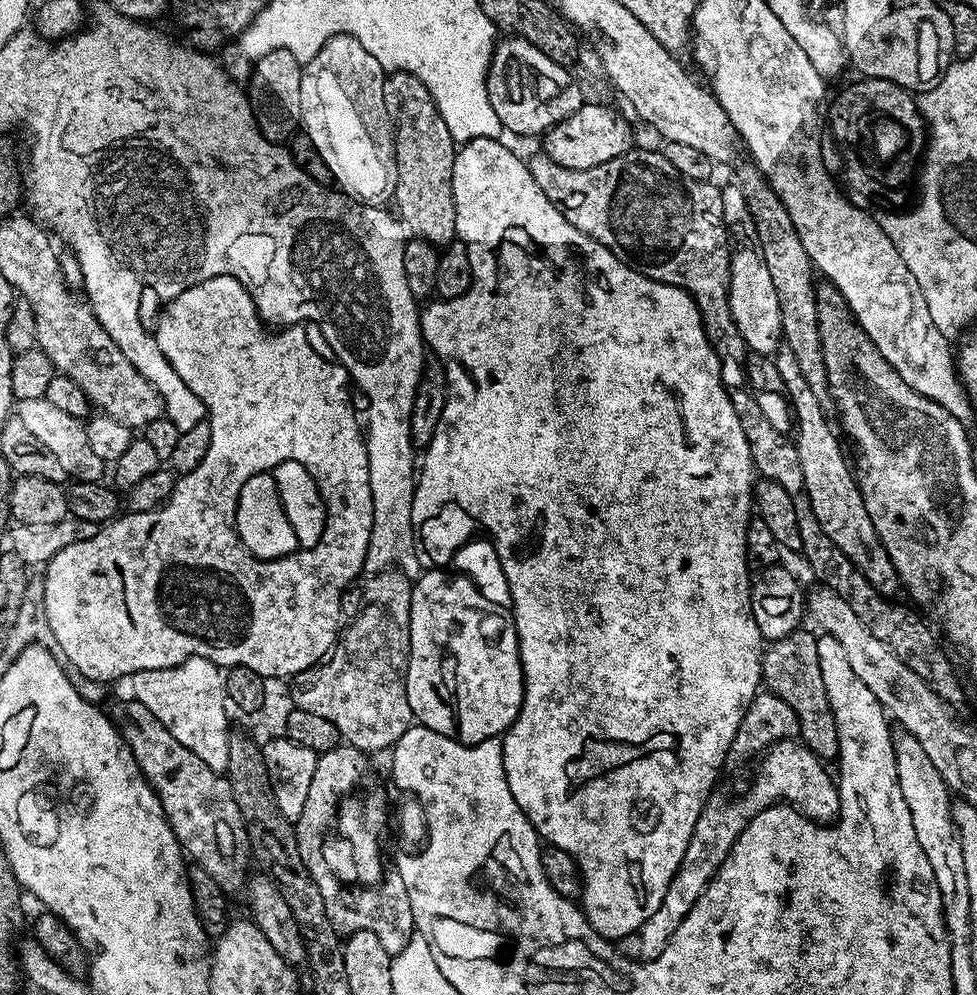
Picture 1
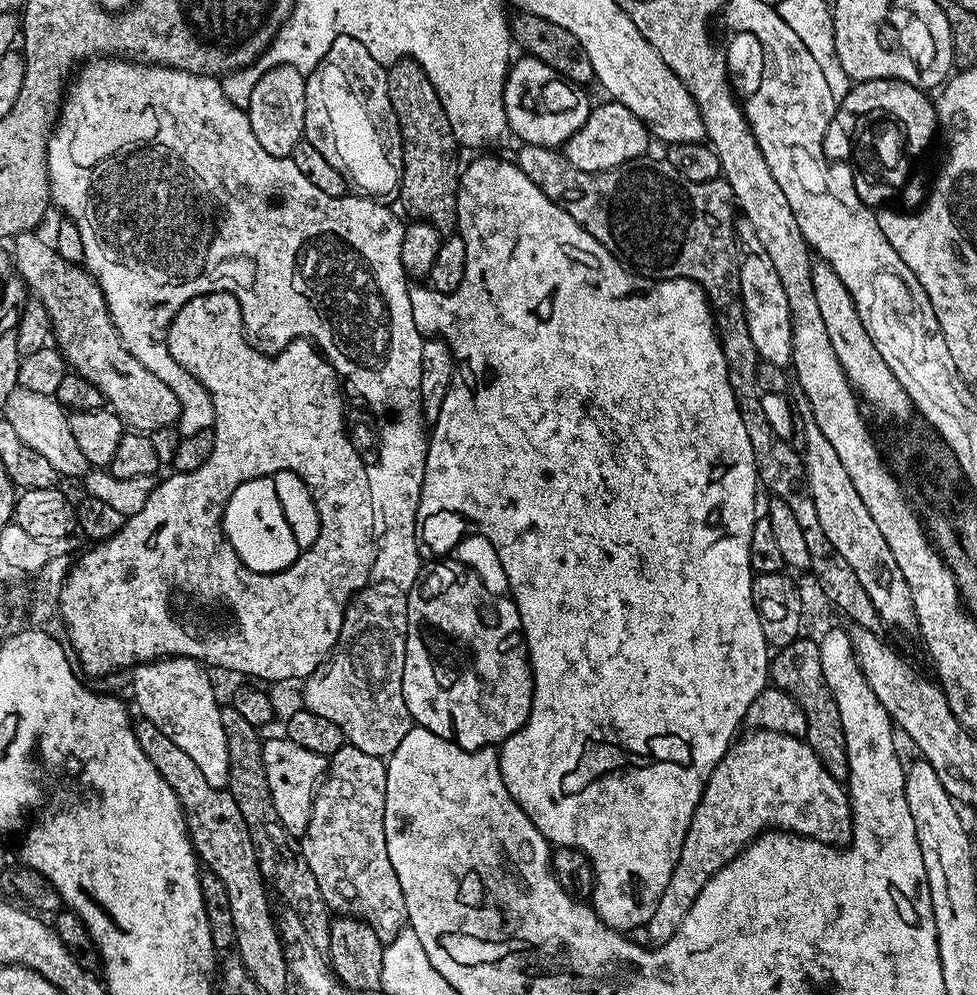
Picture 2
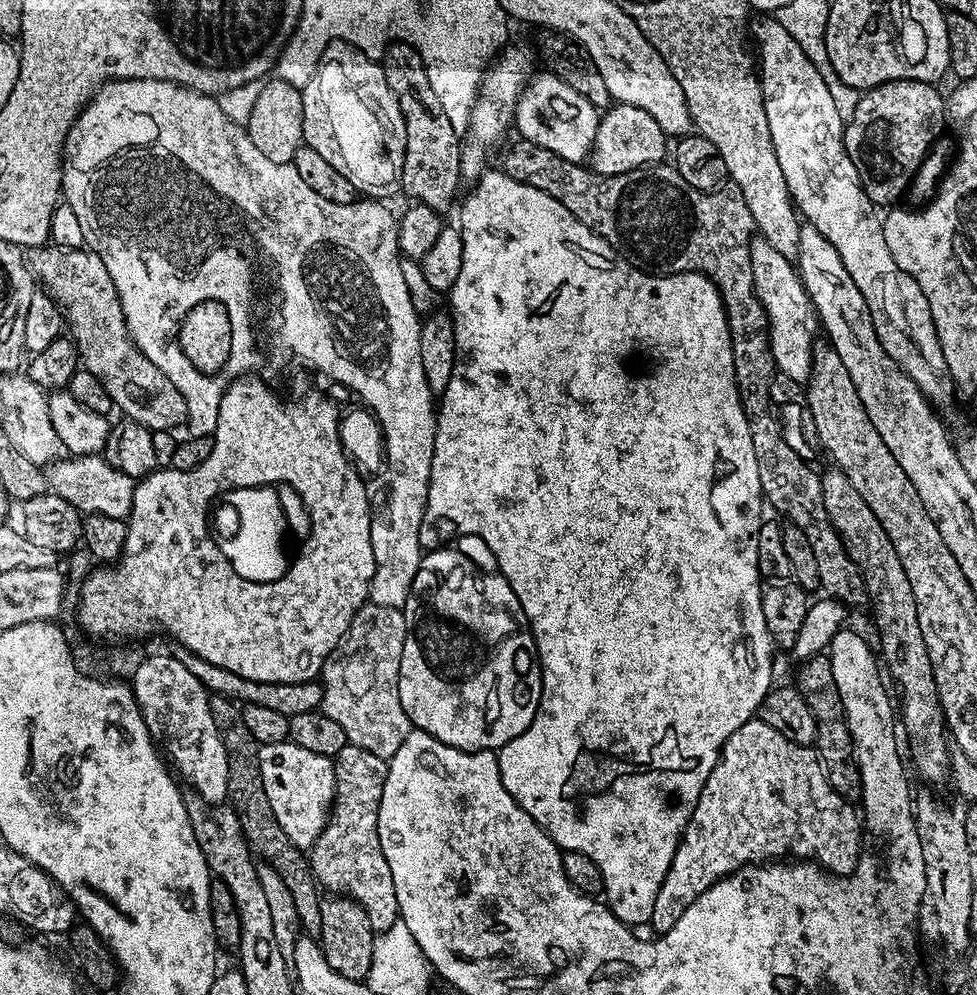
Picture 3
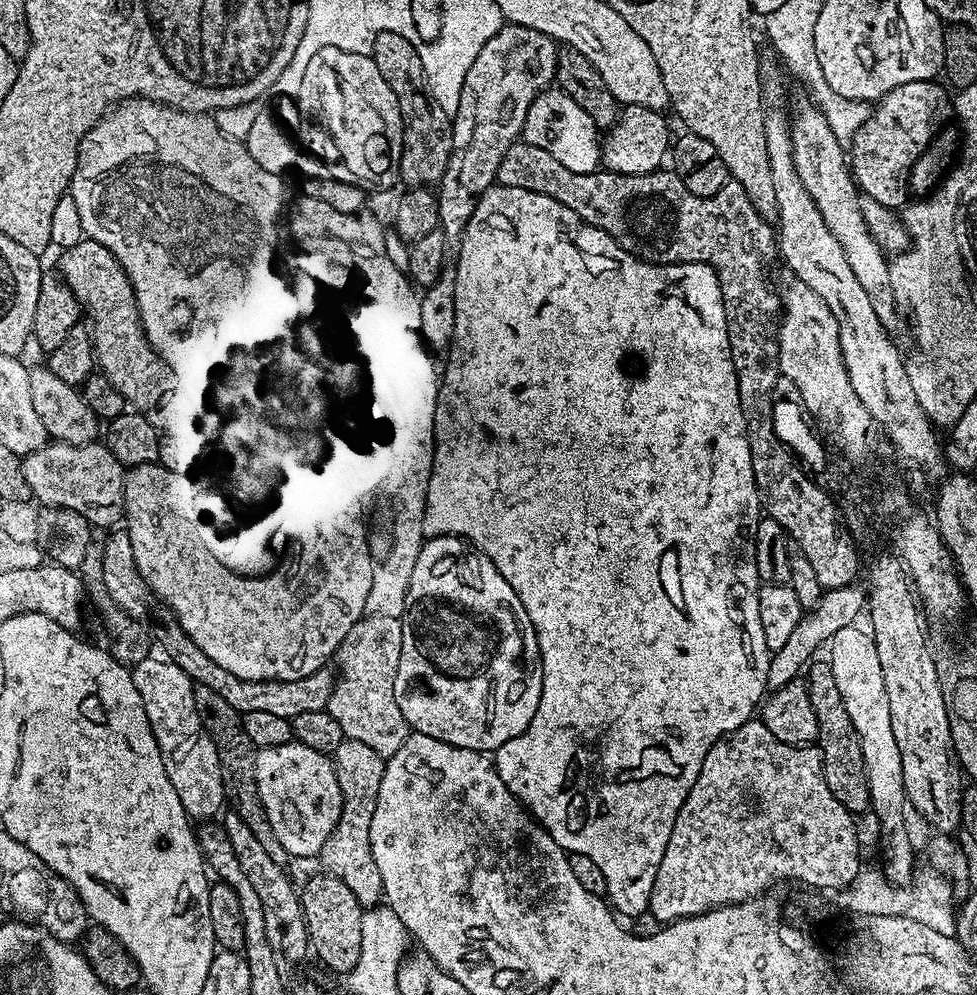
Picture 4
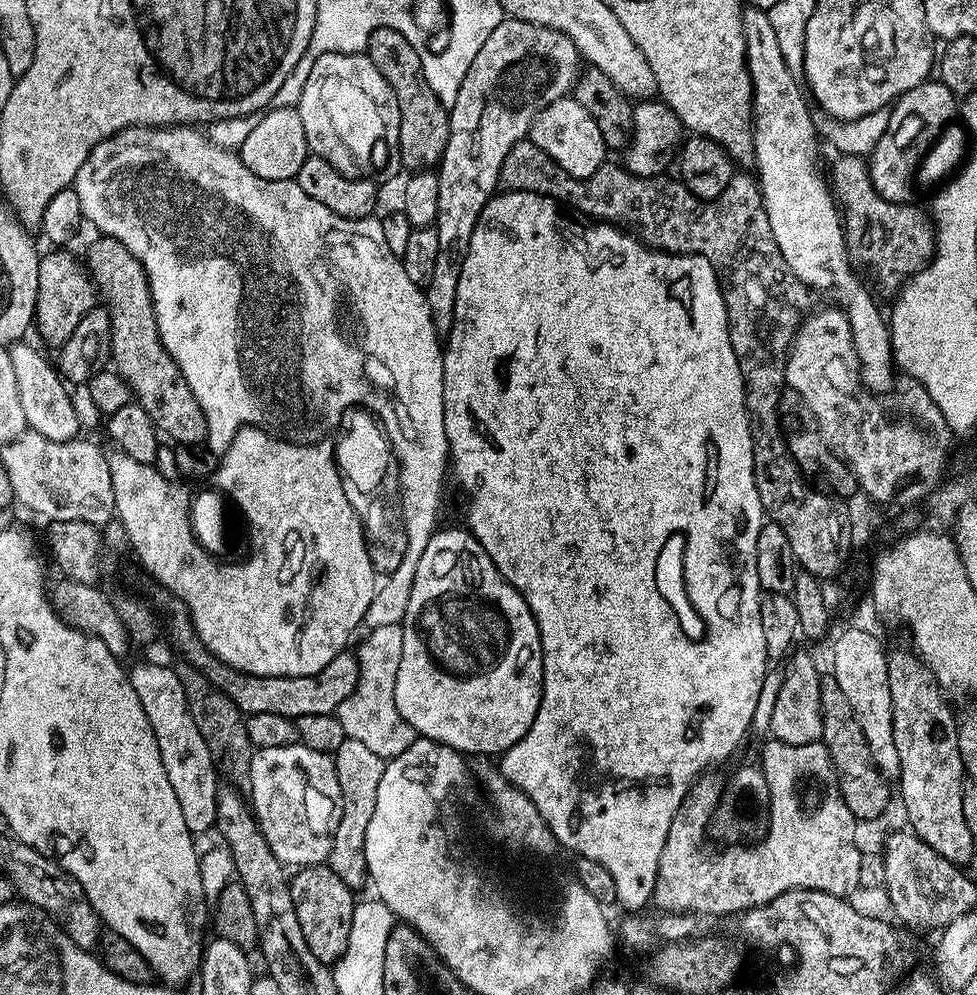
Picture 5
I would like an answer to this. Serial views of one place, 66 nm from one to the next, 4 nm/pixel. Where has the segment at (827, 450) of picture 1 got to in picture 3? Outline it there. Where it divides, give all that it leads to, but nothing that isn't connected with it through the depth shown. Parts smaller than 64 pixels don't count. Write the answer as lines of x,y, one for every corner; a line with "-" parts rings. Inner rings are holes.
835,466
829,469
820,476
822,502
833,530
840,536
846,554
856,563
864,580
864,591
868,593
872,616
876,619
876,632
880,635
878,656
900,691
898,716
902,721
903,735
904,732
908,735
912,764
926,783
940,784
943,780
945,783
950,776
950,740
946,735
930,654
926,650
926,641
922,639
922,629
918,627
918,610
914,590
910,590
910,578
906,578
906,570
902,570
902,562
898,562
894,542
890,542
878,518
874,518
874,510
862,502
862,494
850,486
848,475

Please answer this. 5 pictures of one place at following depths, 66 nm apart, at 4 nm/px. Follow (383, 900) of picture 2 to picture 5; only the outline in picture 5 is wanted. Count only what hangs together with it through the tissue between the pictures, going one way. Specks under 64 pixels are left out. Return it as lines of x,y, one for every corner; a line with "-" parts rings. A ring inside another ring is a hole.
345,739
342,746
334,754
338,786
342,790
342,818
338,822
338,830
334,830
334,842
330,846
330,854
326,861
329,868
346,882
346,886
359,890
363,884
369,883
366,866
366,826
370,826
370,817
374,814
374,802
378,794
378,782
382,782
382,774
386,763
385,757
374,754
365,744
357,740

